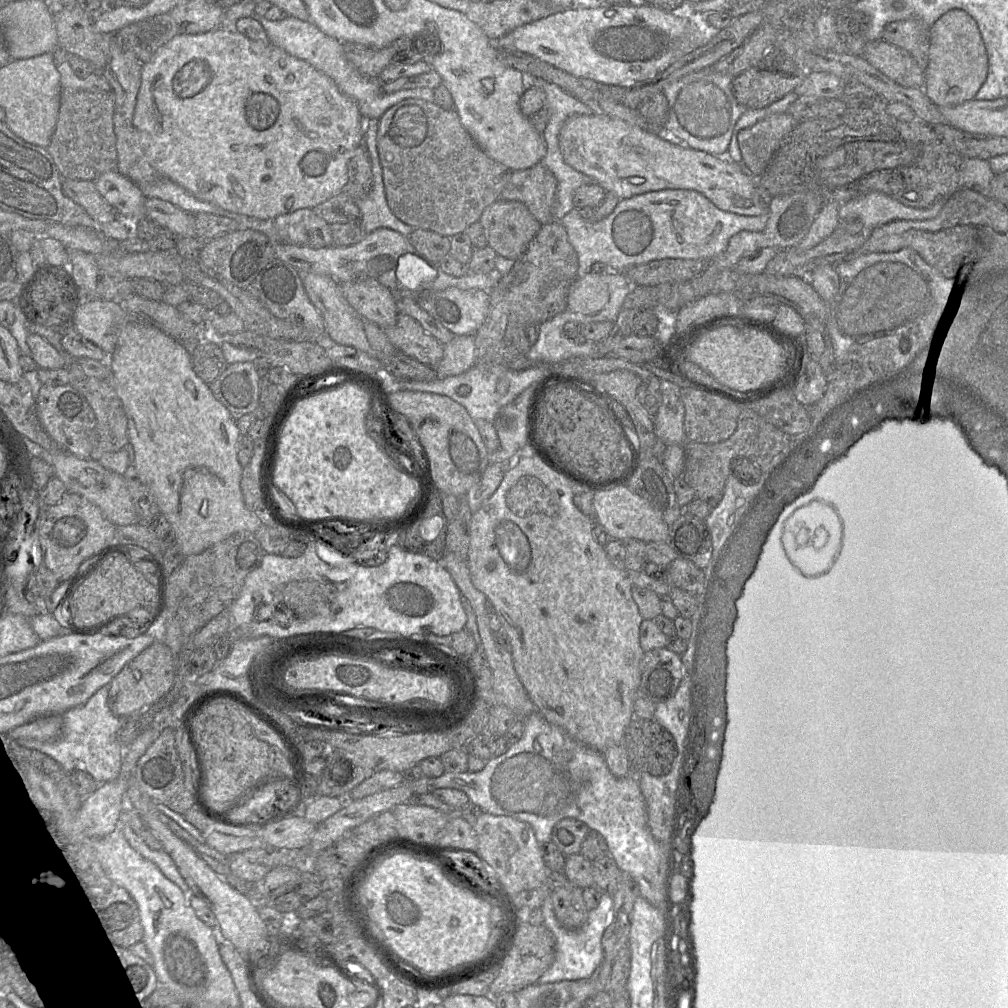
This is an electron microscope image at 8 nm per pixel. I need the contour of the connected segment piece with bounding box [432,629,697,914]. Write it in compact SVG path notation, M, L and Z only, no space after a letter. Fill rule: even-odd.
M697 629L691 630L686 640L686 649L680 655L683 676L678 689L669 700L655 705L654 720L673 736L676 743L676 755L669 773L663 776L653 776L649 773L639 776L630 774L617 778L609 771L602 753L576 741L562 729L550 724L540 712L535 710L523 719L523 735L506 753L489 759L481 771L445 772L437 778L432 778L432 790L451 788L463 791L469 797L469 801L478 805L484 813L507 816L528 823L540 845L551 842L553 827L562 819L574 818L582 821L590 830L595 830L604 837L609 855L618 868L623 874L630 875L637 882L640 897L664 914L667 843L671 833L673 805L689 718L690 668L696 631Z

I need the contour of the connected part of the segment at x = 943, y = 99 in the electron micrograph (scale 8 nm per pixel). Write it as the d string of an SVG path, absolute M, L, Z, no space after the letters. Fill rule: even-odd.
M960 9L943 14L930 30L929 65L922 90L938 106L973 100L988 74L988 54L975 20Z

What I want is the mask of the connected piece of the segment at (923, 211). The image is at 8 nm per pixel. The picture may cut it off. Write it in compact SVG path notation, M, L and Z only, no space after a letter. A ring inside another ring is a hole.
M871 192L844 203L839 208L840 220L858 218L866 229L875 229L896 220L922 221L935 218L946 200L926 208L906 206L881 192Z

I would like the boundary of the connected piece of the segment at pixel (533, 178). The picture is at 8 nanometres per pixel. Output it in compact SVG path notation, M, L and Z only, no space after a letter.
M540 162L526 169L515 170L501 190L500 199L523 203L542 224L555 221L553 205L557 181Z

